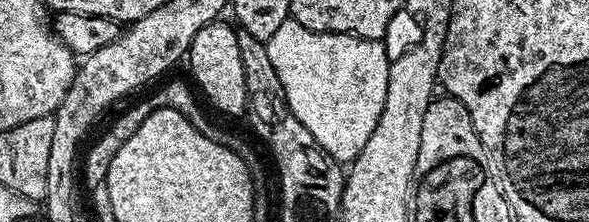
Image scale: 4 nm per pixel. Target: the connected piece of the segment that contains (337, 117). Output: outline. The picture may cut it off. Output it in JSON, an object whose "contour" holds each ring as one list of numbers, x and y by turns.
{"contour":[[289,17,274,32,274,37,266,40,270,61,278,73,278,81,282,81,282,89,286,89,286,101,310,129,314,141,330,153,342,165,351,164,352,160,362,153,362,145,370,141,370,133,374,133,374,125,378,125,378,117,382,117,382,107,386,105,388,89,388,58,383,42,378,39,360,39,356,35,335,35,332,31,311,31,306,29,297,19]]}

